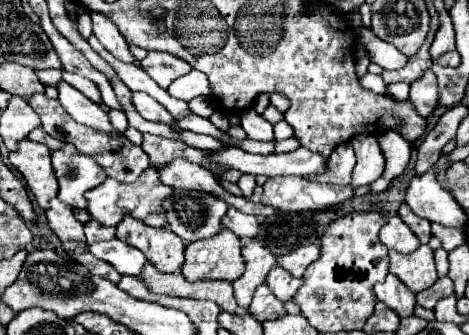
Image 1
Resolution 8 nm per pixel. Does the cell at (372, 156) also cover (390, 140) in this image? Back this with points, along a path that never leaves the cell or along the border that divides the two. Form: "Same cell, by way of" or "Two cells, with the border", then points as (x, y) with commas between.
Two cells, with the border (370, 185), (382, 176), (385, 169), (385, 157), (379, 147), (379, 143), (377, 141), (376, 136)

